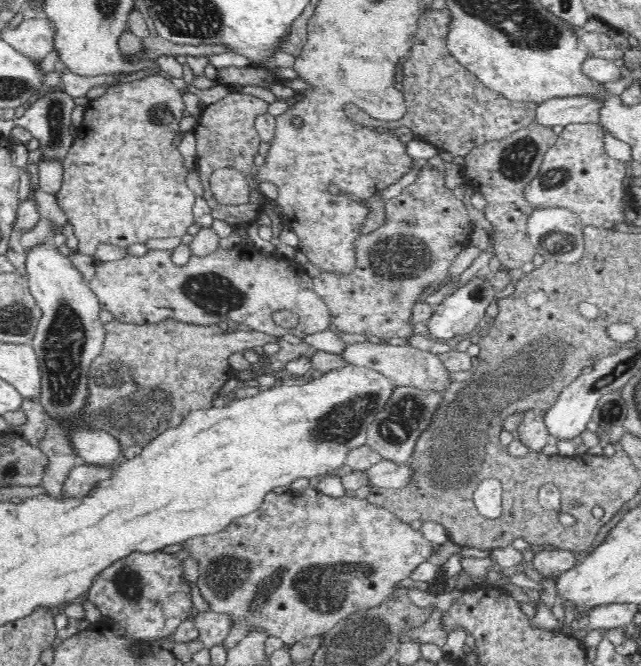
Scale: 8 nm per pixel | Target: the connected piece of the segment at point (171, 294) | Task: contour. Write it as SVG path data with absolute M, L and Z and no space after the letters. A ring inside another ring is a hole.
M240 242L231 249L218 248L204 257L192 258L184 264L177 266L172 263L171 251L150 249L144 256L130 254L122 260L110 260L108 264L102 262L94 270L94 278L88 282L88 287L99 301L102 311L110 312L117 321L122 323L153 324L160 320L180 320L189 324L218 325L229 320L238 325L249 326L252 331L258 331L267 335L282 337L287 333L300 339L304 336L323 332L330 327L330 310L315 295L306 269L294 259L278 257L276 254L265 256L258 247ZM276 312L284 312L286 320L292 316L298 316L298 326L293 329L284 329L276 318Z

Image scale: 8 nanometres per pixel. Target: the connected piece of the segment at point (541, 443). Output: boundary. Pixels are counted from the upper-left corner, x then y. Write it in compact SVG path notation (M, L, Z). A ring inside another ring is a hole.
M525 409L525 414L517 426L515 437L520 439L530 451L541 452L548 444L548 429L539 411Z

